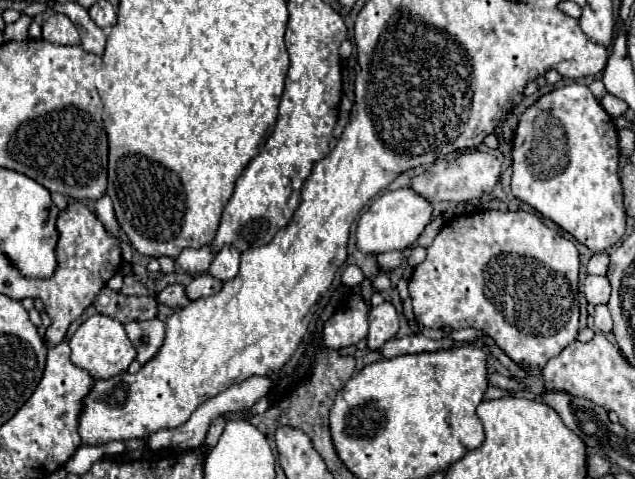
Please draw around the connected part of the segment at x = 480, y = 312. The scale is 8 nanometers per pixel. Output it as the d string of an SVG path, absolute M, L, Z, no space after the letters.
M483 210L467 216L457 216L443 224L441 232L433 240L433 244L427 248L427 258L423 264L419 264L413 270L413 276L409 280L409 294L413 300L413 310L415 316L423 322L423 326L439 330L443 326L449 326L453 330L461 328L475 328L485 334L489 334L495 344L517 364L529 364L529 366L545 366L551 358L559 356L559 352L569 346L577 338L577 328L579 328L579 306L577 306L577 274L579 274L579 252L571 240L561 236L557 230L549 228L543 224L543 220L537 214L531 212L499 212L499 210Z

